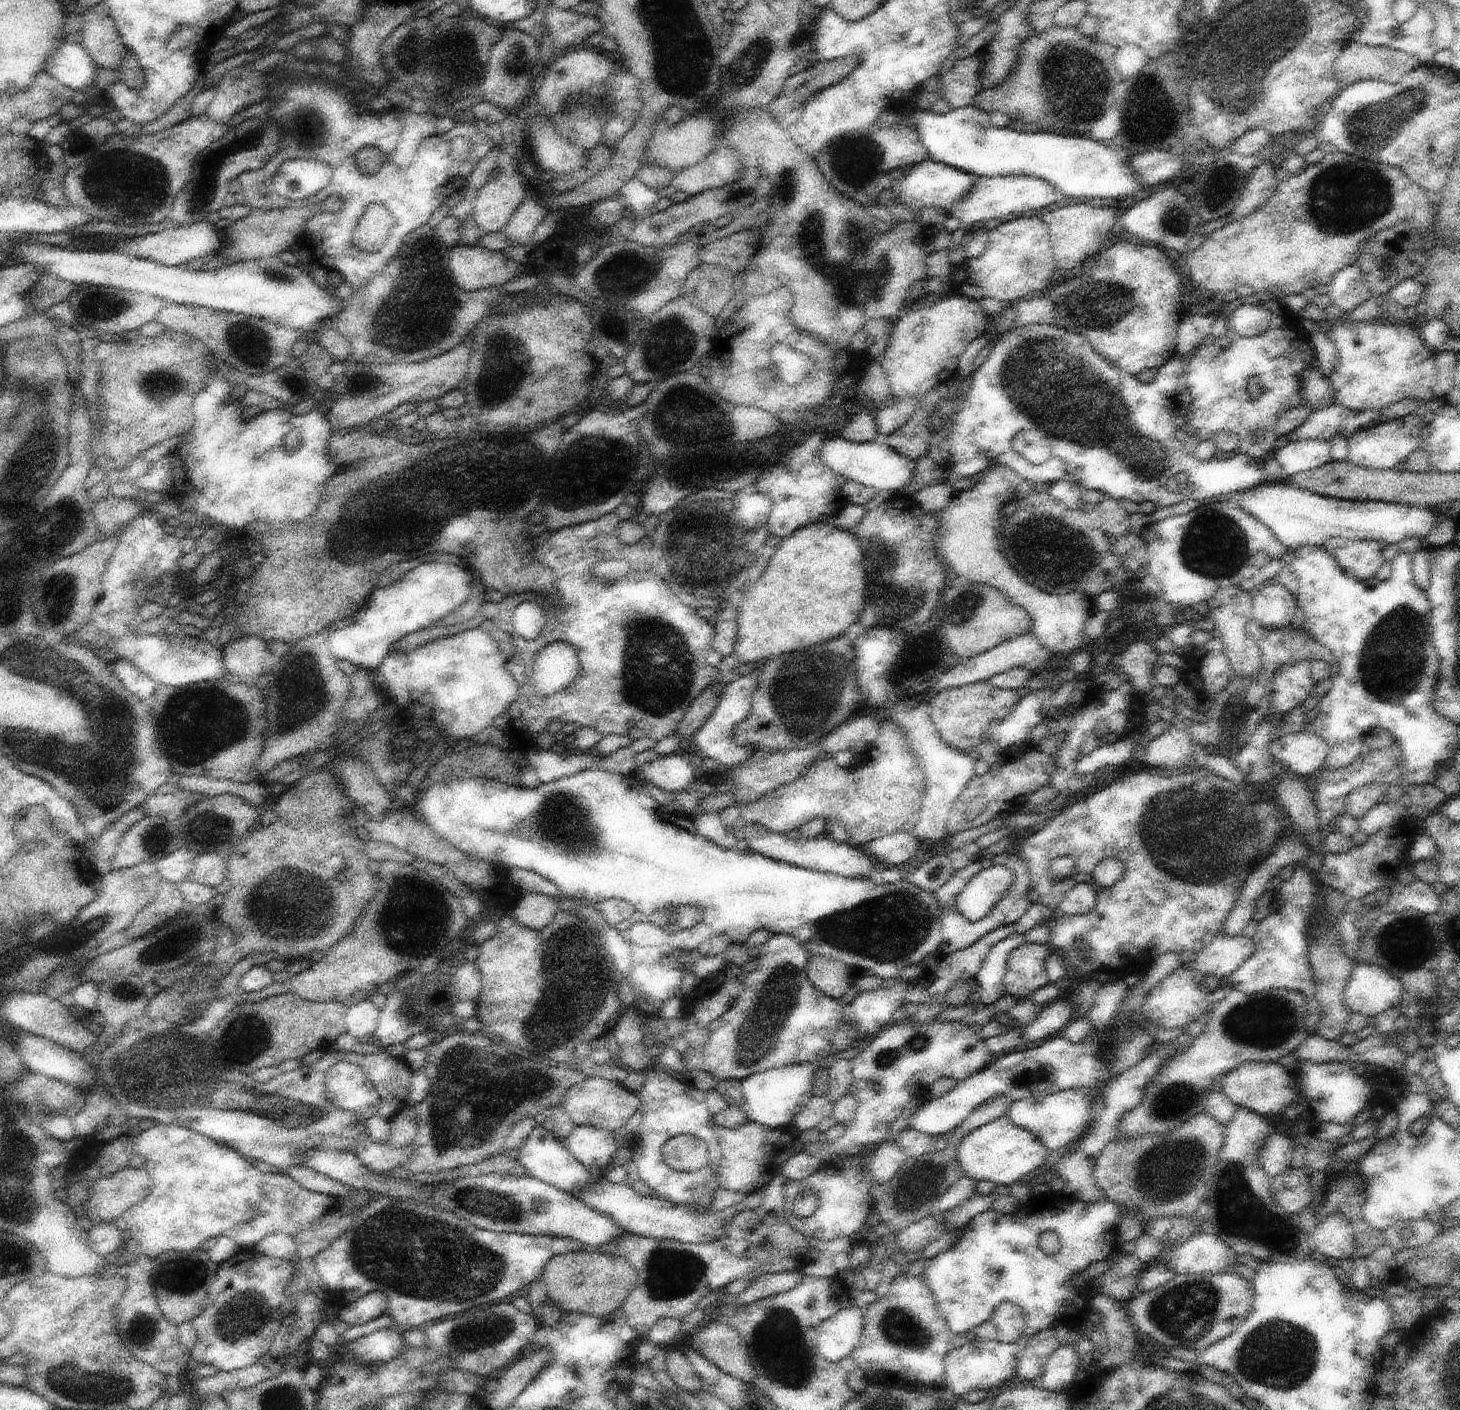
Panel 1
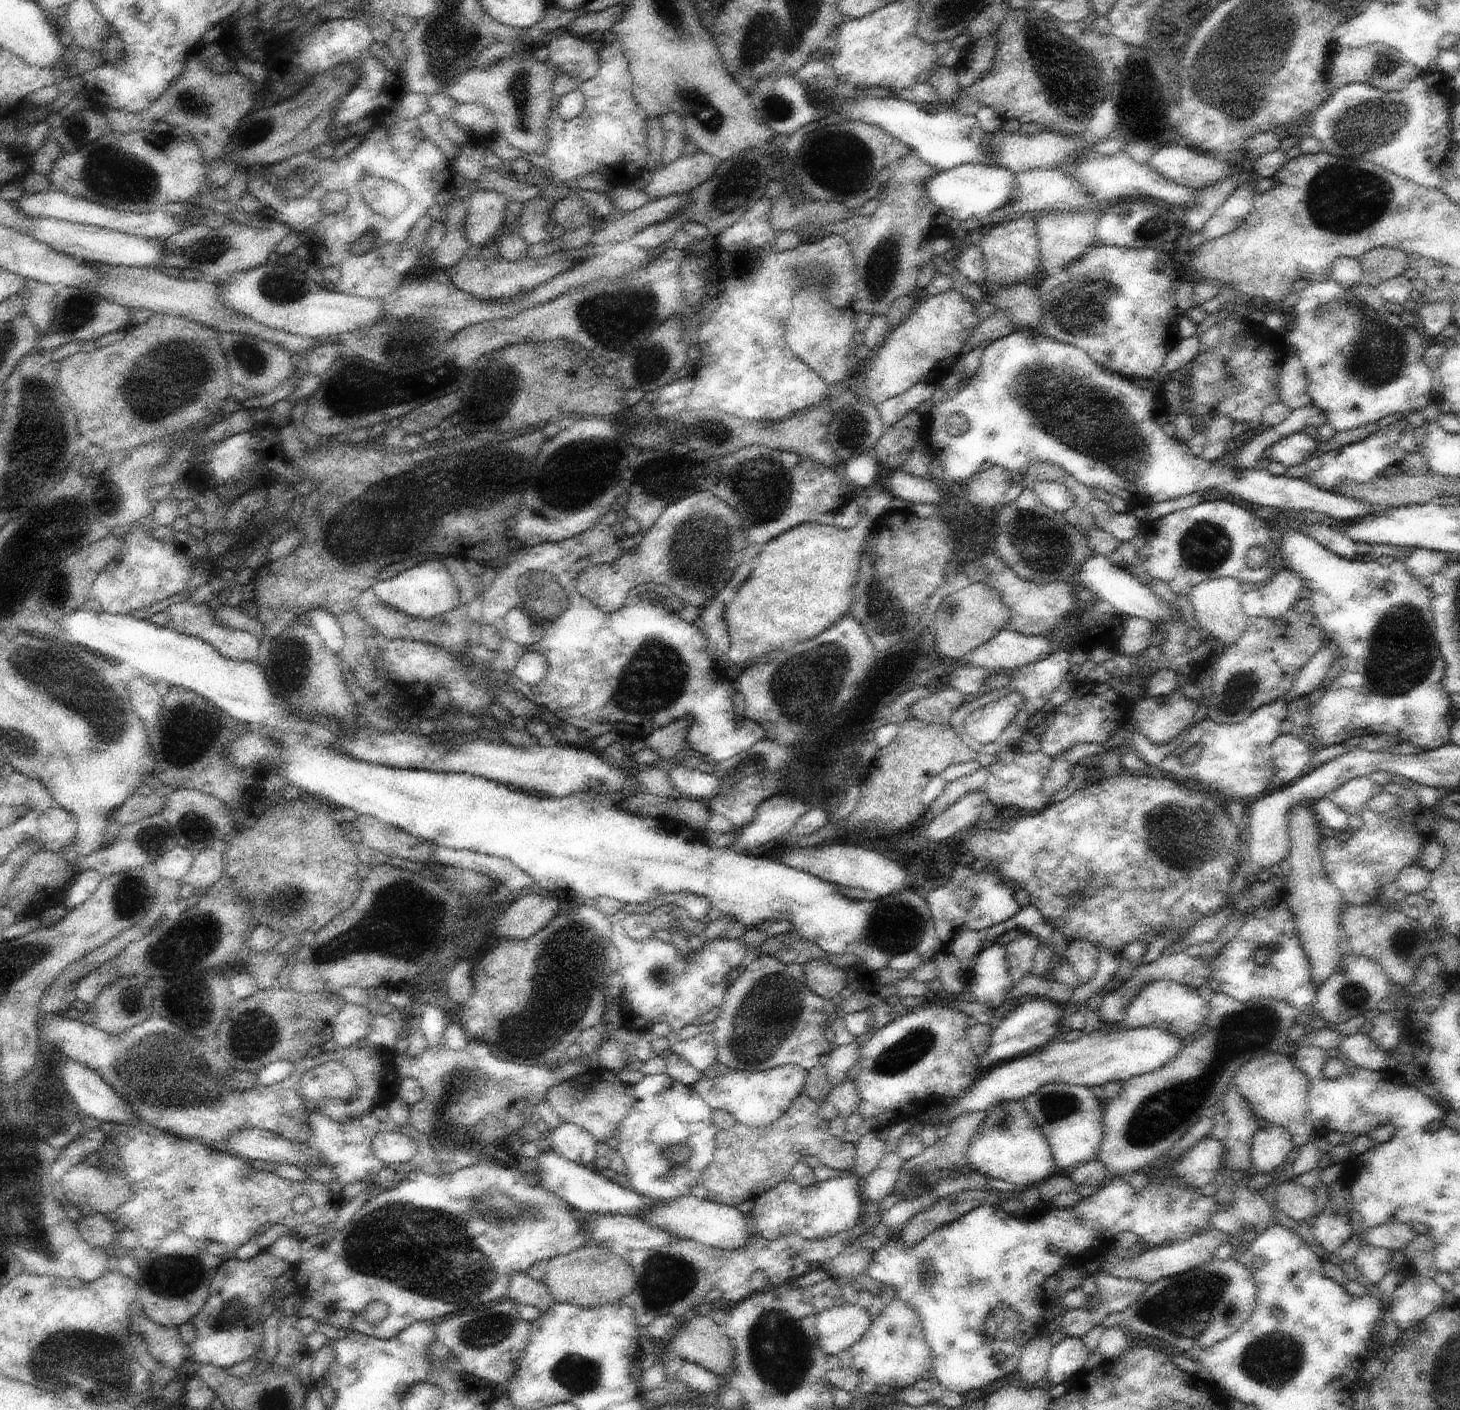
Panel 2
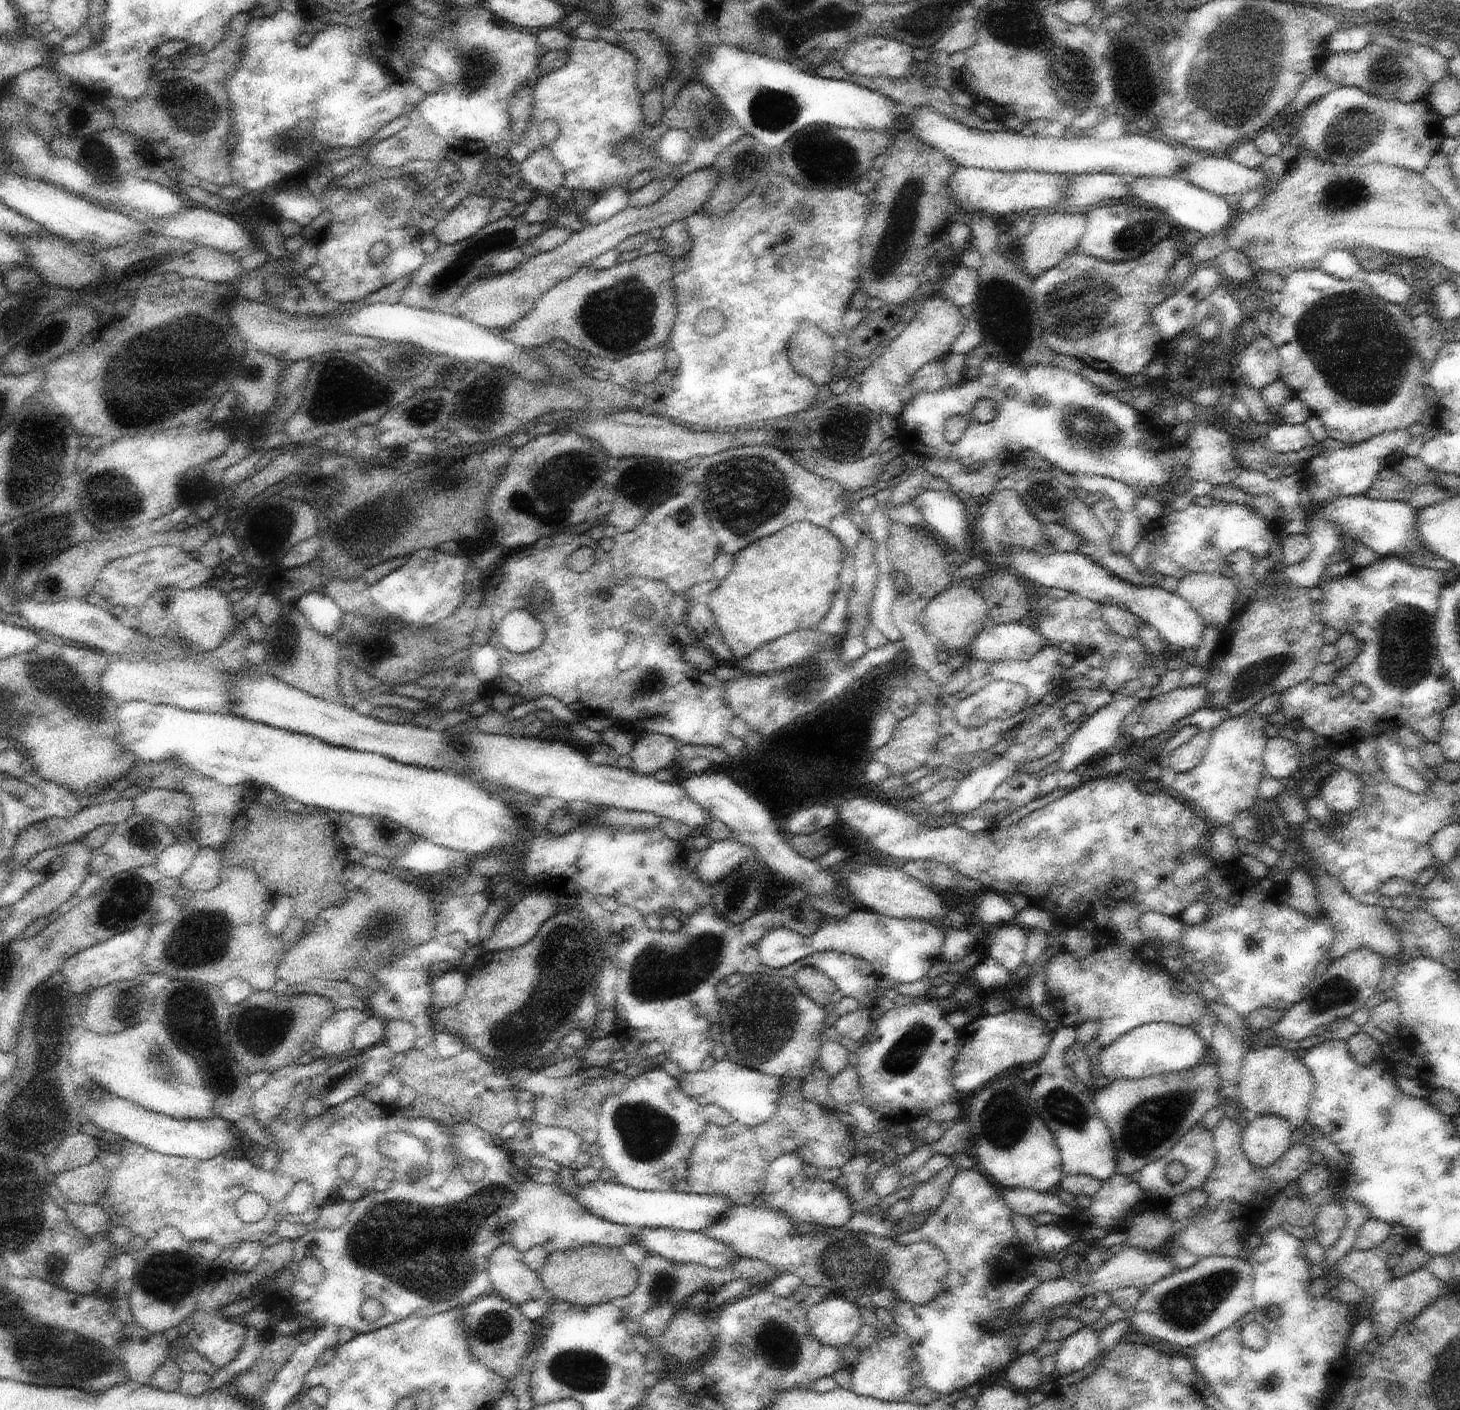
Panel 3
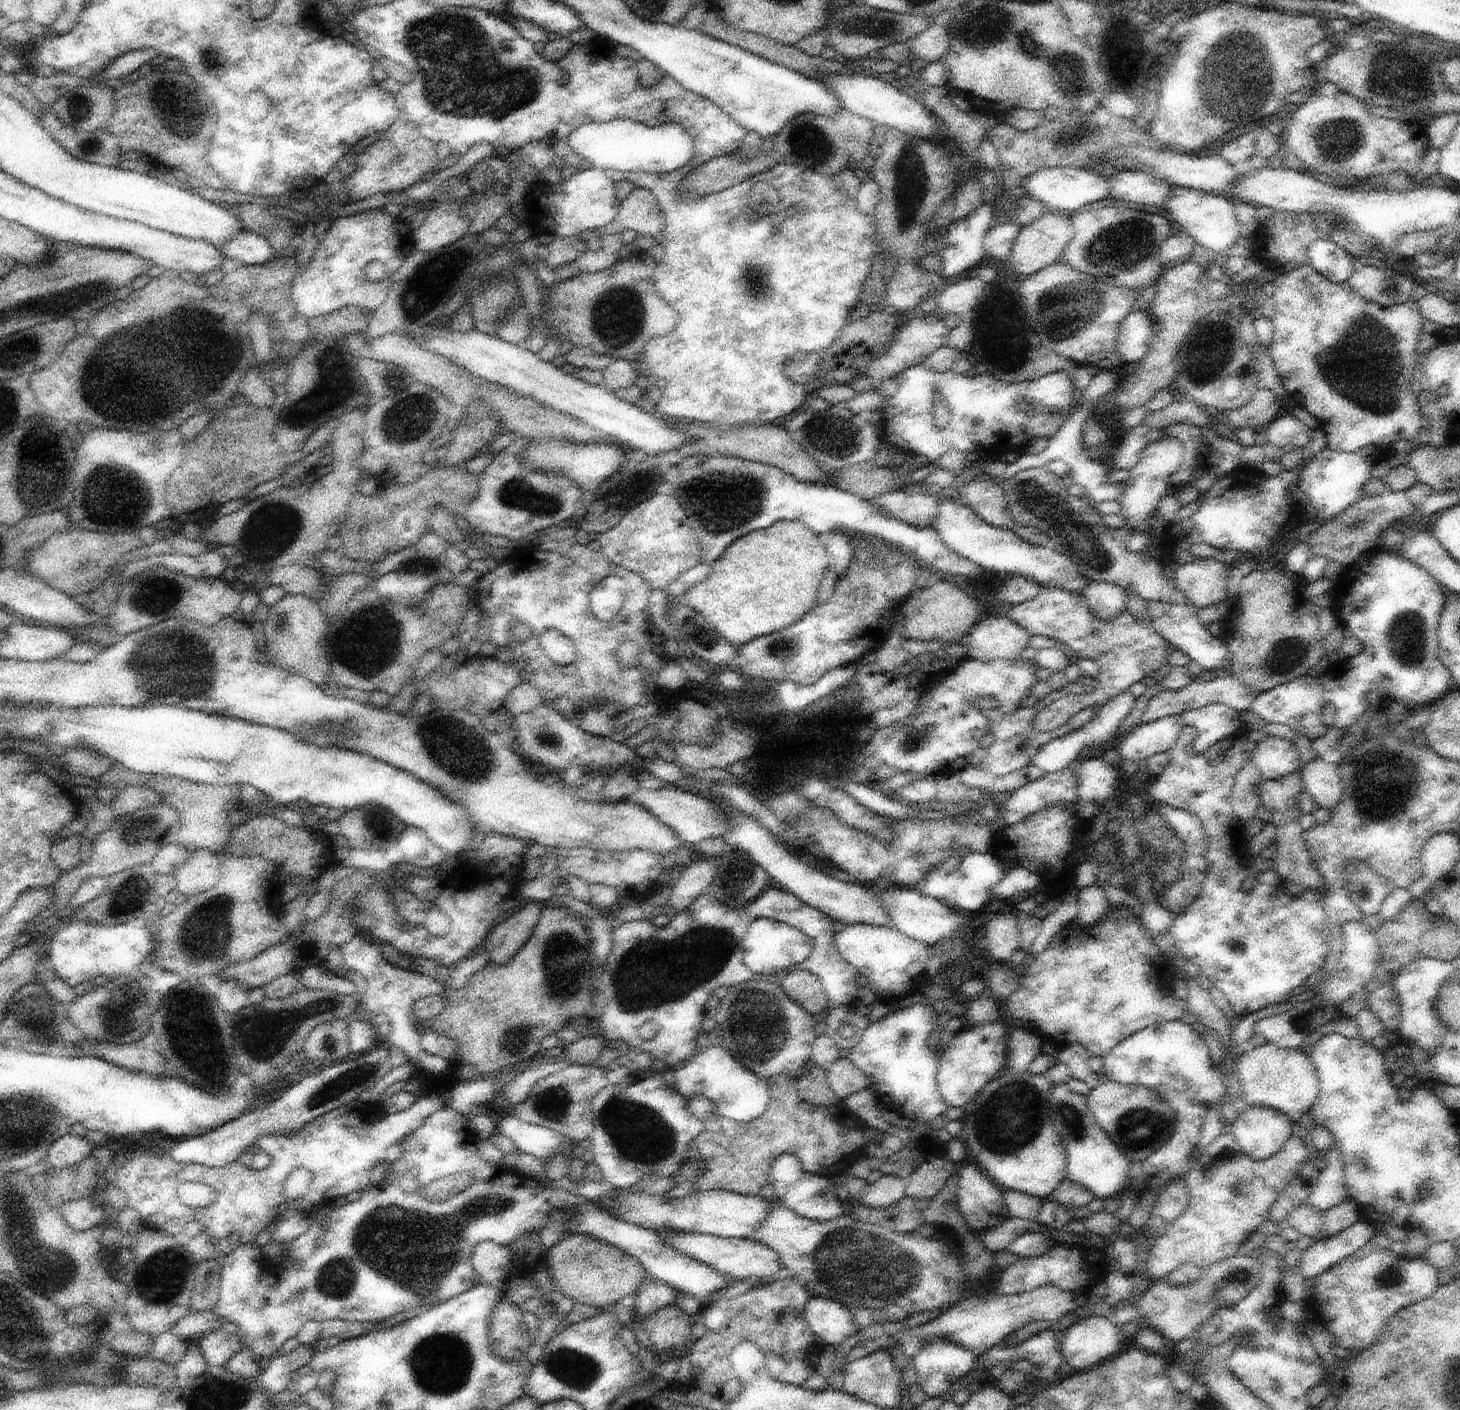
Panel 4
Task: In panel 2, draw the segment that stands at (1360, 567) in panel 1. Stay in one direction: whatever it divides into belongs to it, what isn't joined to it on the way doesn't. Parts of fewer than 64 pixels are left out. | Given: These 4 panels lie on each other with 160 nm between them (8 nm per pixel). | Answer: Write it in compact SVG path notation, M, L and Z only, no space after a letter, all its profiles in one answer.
M1303 525L1300 532L1311 536L1324 548L1349 561L1360 561L1361 556L1364 555L1360 552L1360 547L1356 542L1332 527L1326 525L1309 525L1306 527Z

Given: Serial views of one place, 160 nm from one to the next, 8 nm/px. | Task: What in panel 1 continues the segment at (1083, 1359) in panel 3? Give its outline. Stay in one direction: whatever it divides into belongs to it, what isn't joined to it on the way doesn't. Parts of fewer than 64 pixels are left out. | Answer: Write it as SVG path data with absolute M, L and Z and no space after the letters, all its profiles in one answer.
M1060 1345L1048 1359L1042 1375L1042 1388L1057 1393L1064 1393L1072 1389L1080 1367L1080 1357L1076 1352L1076 1346Z

